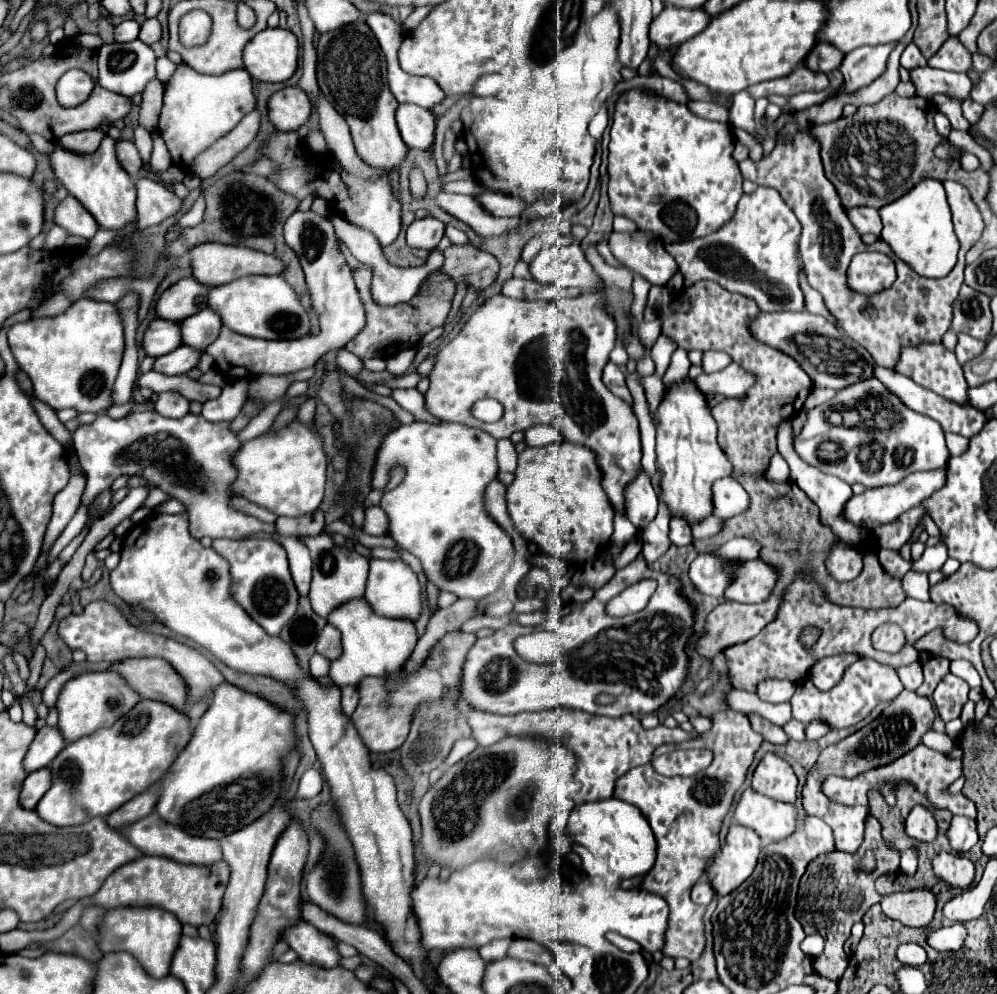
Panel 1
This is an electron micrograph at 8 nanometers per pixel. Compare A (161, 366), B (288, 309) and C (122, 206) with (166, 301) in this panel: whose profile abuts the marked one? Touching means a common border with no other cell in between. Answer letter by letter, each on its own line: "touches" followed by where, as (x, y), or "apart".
A: apart
B: touches (206, 297)
C: apart

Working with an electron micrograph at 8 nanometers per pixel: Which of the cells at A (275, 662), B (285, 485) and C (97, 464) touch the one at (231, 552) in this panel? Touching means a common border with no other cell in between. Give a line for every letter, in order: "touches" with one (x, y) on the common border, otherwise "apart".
A: touches (234, 596)
B: apart
C: touches (229, 539)

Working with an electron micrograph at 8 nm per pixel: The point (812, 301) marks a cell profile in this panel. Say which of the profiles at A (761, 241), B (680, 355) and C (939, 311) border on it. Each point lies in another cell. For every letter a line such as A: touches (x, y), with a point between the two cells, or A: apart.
A: touches (802, 291)
B: apart
C: touches (820, 295)

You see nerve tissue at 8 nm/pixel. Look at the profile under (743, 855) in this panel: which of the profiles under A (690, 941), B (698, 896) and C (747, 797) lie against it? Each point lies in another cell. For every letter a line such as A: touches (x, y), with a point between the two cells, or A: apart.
A: touches (710, 860)
B: touches (710, 884)
C: touches (750, 829)

